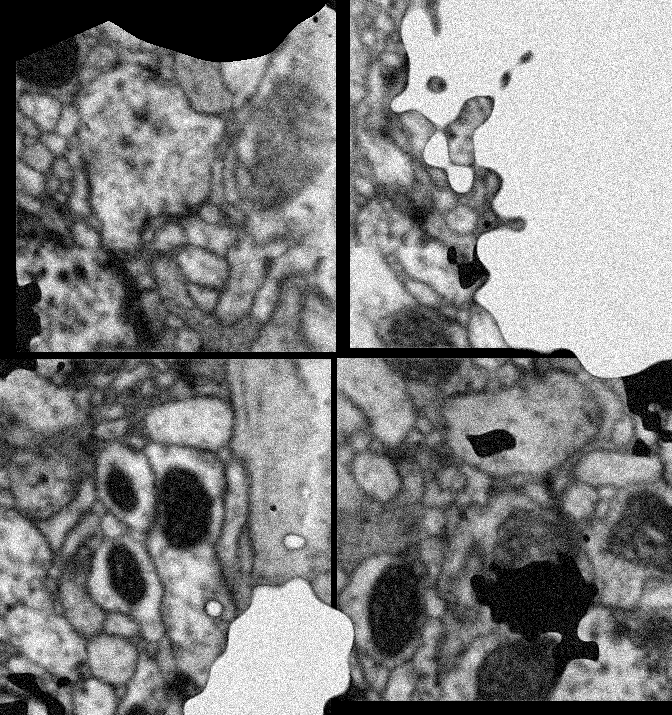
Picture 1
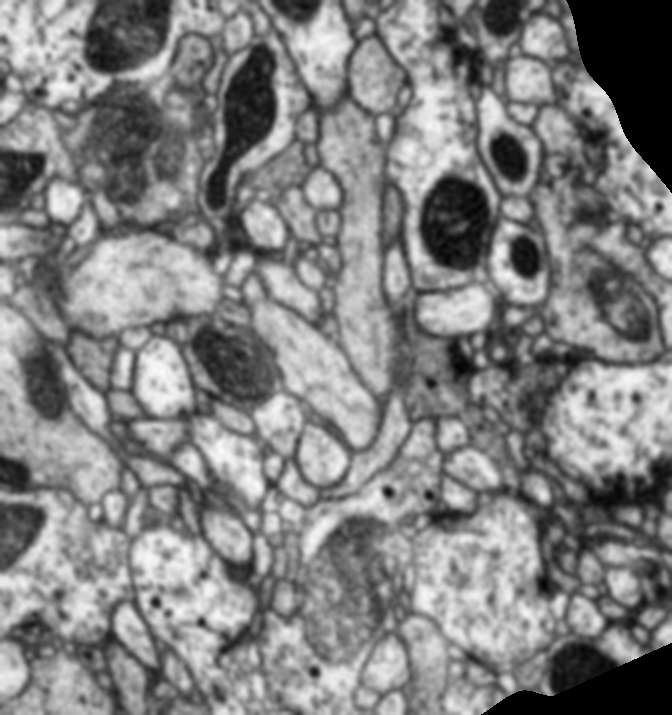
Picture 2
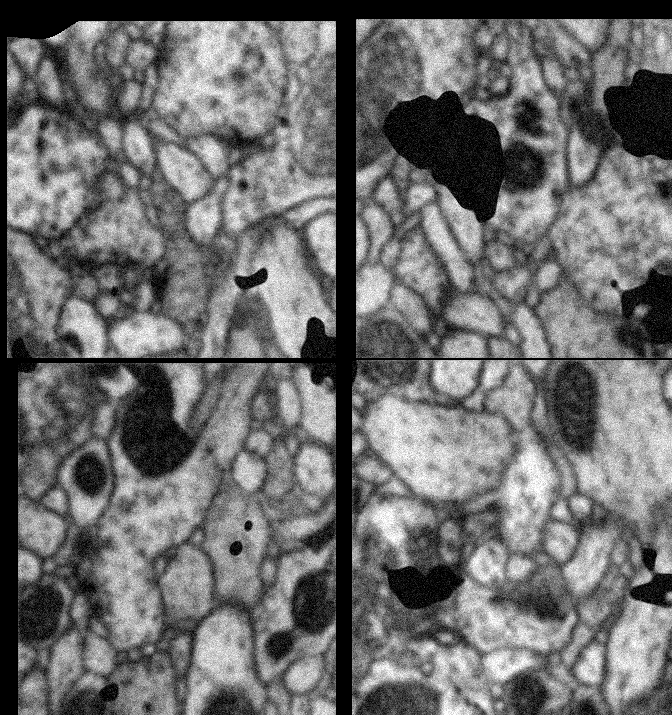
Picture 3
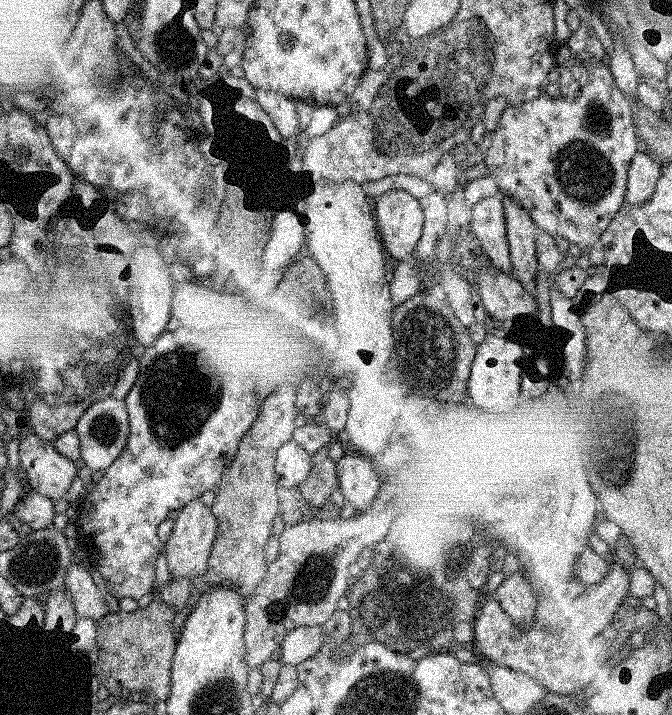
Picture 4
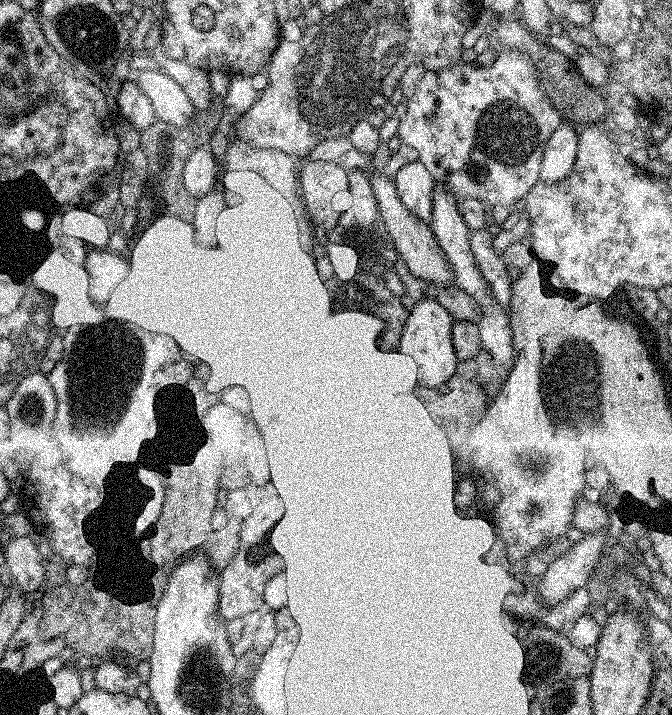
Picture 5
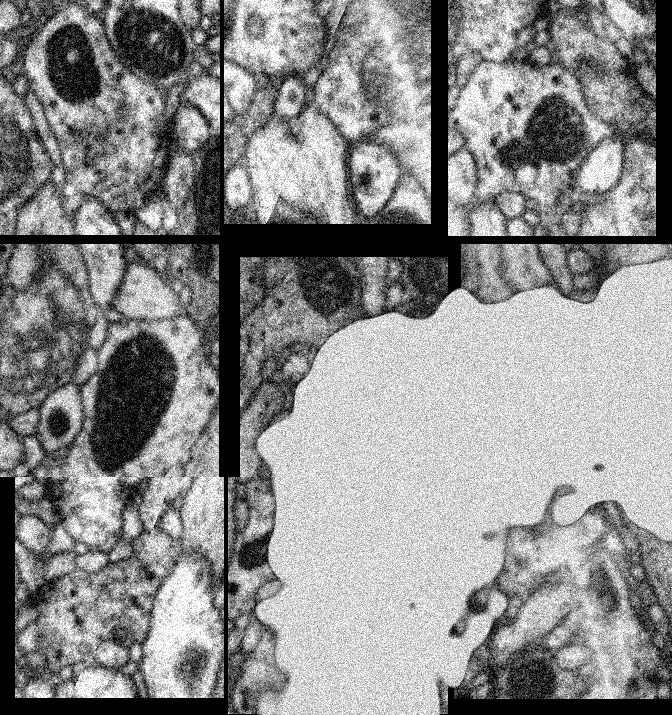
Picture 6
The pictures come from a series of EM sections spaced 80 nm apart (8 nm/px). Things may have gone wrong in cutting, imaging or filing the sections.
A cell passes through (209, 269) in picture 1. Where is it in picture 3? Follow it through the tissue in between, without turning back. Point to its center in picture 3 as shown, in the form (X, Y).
(182, 171)

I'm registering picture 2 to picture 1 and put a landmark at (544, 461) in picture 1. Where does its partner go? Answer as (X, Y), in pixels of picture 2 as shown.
(101, 248)

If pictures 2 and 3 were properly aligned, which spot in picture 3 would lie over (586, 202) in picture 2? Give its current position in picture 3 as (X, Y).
(32, 397)

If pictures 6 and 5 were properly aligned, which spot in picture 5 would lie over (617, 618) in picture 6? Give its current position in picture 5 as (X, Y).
(637, 609)

